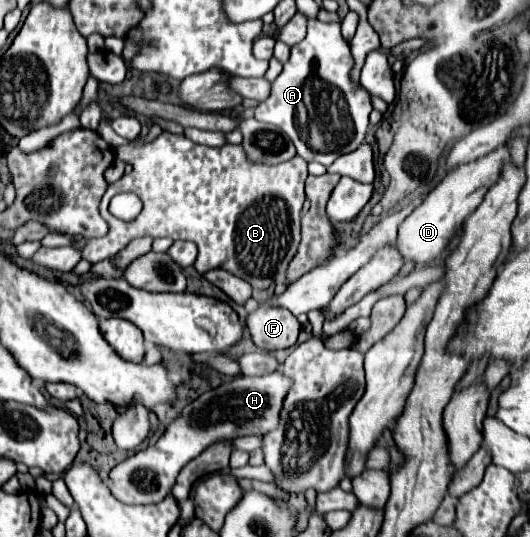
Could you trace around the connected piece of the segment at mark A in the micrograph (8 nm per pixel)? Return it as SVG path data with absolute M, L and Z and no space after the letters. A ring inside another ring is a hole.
M308 18L306 38L292 46L290 60L272 82L268 100L254 110L254 118L282 128L306 162L330 166L338 156L360 146L366 136L368 114L372 112L370 94L350 82L350 68L352 54L340 34L340 24Z

